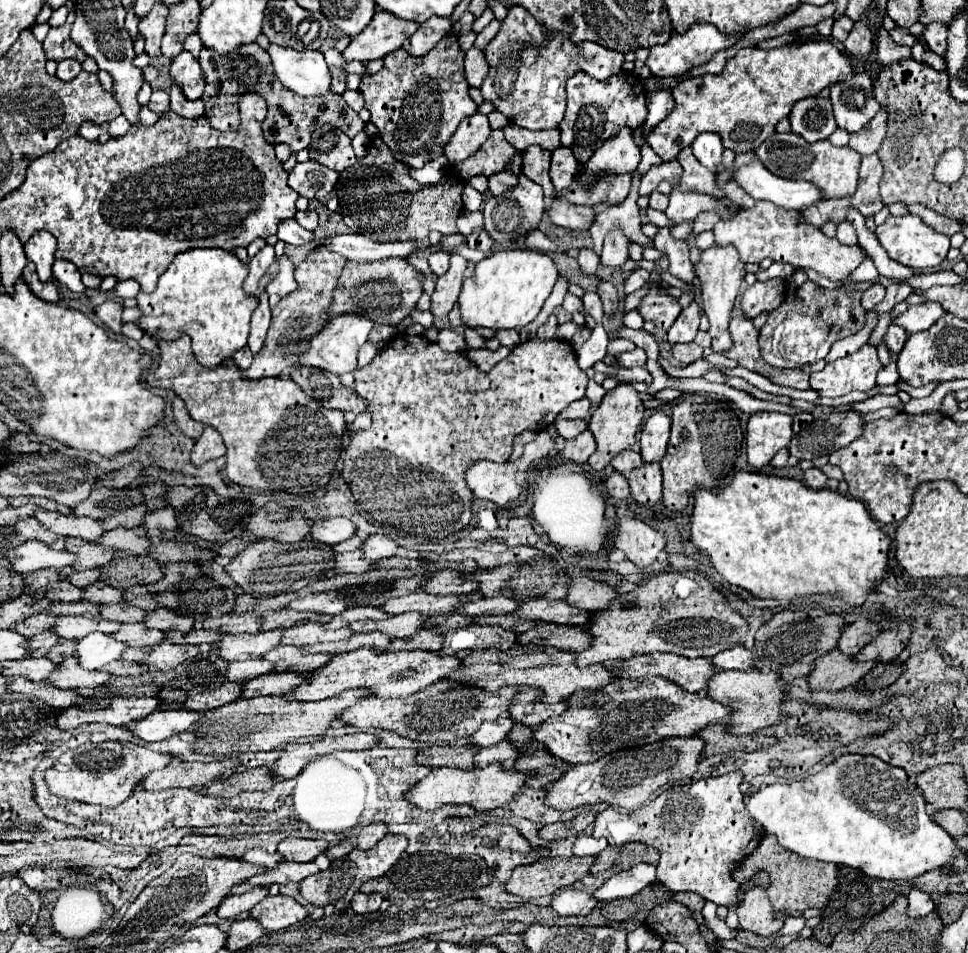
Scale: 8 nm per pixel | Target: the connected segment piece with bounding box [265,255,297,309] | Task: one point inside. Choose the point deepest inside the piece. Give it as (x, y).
(283, 284)

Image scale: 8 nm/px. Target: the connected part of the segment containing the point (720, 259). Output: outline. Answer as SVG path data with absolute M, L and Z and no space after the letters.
M713 245L703 251L701 261L697 265L697 275L703 281L703 289L705 289L703 291L705 293L705 315L711 321L709 335L713 337L713 353L725 353L733 347L733 341L729 335L729 319L731 319L735 297L745 279L745 263L741 261L741 257L737 257L737 249L733 249L733 245L727 245L727 247Z

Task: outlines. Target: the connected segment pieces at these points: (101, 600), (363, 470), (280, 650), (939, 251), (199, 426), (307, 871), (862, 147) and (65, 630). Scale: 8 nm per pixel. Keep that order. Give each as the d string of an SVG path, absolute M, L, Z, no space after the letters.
M93 583L89 587L85 587L81 601L89 601L93 605L105 605L105 603L119 603L123 601L123 591L113 589L105 583Z
M401 335L369 365L355 371L355 391L367 401L373 425L367 431L351 433L345 451L343 479L355 501L373 521L391 525L409 535L441 541L465 529L473 519L471 503L475 495L465 481L469 465L475 461L505 463L511 455L515 435L523 429L545 431L571 401L585 395L587 383L589 379L585 371L579 369L575 351L567 341L529 339L517 345L511 355L489 373L483 373L461 353L447 353L437 343L423 339L423 335L413 335L413 341Z
M279 645L277 649L271 649L269 653L265 653L265 657L261 659L267 659L267 661L273 661L277 665L277 669L273 669L275 673L277 671L291 671L291 673L309 673L309 671L315 671L319 665L327 663L329 661L329 655L303 655L301 653L301 647L293 647L293 645Z
M901 215L901 217L887 217L883 225L877 227L877 239L887 249L889 257L907 265L911 269L929 269L941 265L949 251L949 237L939 235L935 229L925 225L917 215Z
M179 397L173 399L173 415L175 415L175 425L179 427L181 433L185 433L185 435L189 435L189 437L193 437L193 439L201 437L205 425L189 417L189 413L187 413L187 409L185 409L185 403L183 403Z
M281 861L277 867L251 877L247 883L249 887L257 887L257 885L271 885L271 883L279 883L279 885L287 885L291 881L299 883L309 875L319 873L319 867L315 863L295 863L295 861Z
M881 109L867 127L863 127L859 133L853 133L849 139L849 147L855 149L859 155L875 153L885 137L887 131L887 113Z
M59 617L53 627L51 633L55 633L61 639L81 639L85 635L89 635L91 631L103 631L103 633L115 633L121 625L107 621L107 619L93 619L93 617Z

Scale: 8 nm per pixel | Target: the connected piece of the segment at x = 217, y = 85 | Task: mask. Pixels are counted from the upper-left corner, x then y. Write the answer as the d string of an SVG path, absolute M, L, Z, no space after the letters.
M257 43L243 45L233 53L217 55L211 49L201 51L201 69L205 75L205 93L201 101L205 103L205 117L211 127L219 131L229 131L239 127L239 97L243 93L259 93L267 101L267 117L263 121L263 137L271 145L287 143L293 153L305 149L311 141L311 133L325 123L341 129L351 139L365 127L359 115L343 101L341 95L329 93L323 97L301 97L281 85L277 75L273 73L273 65L269 53L261 49Z

